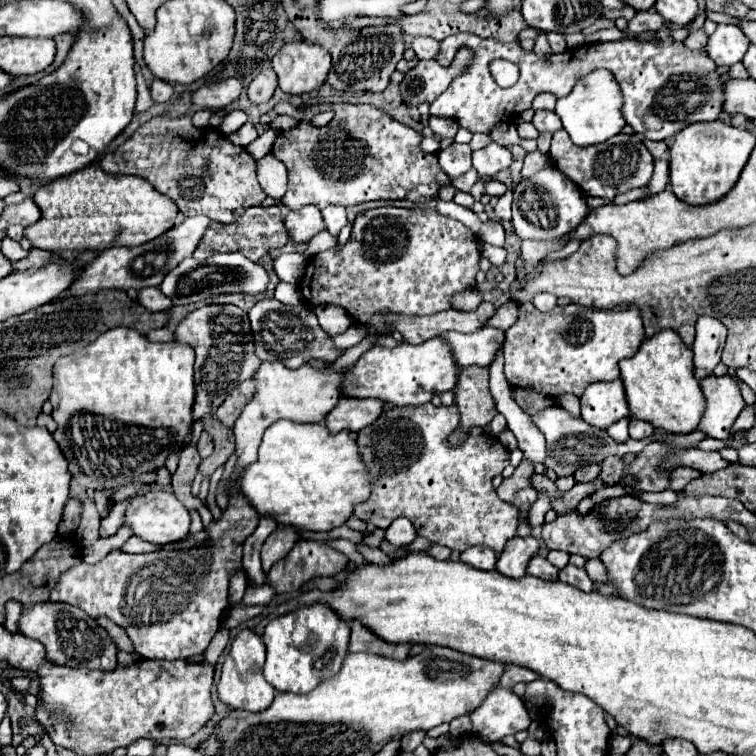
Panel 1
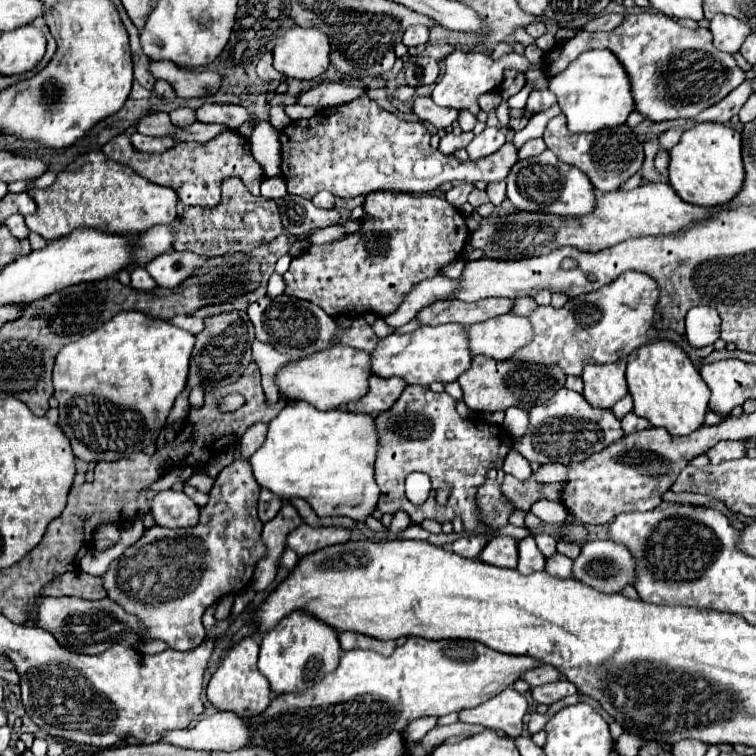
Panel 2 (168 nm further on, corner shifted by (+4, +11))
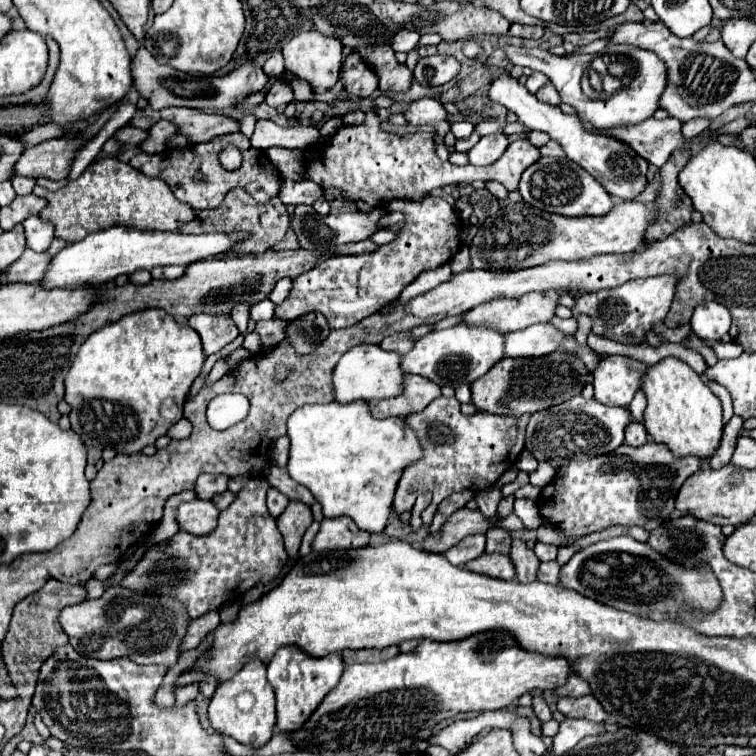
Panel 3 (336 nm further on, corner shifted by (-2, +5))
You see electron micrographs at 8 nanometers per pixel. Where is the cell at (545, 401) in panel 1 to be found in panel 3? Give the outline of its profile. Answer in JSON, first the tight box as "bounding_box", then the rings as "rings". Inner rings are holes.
{"bounding_box":[472,351,590,415],"rings":[[[556,351],[546,357],[536,359],[504,359],[496,363],[486,375],[476,379],[472,389],[472,403],[480,411],[492,411],[498,415],[522,415],[522,413],[536,413],[548,409],[552,405],[560,405],[574,395],[580,395],[584,385],[588,383],[590,371],[584,367],[580,357],[572,351]]]}

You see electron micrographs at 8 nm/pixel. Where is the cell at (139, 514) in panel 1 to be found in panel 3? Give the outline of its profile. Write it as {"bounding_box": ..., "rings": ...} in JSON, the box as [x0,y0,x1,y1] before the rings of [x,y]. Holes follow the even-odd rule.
{"bounding_box":[176,499,220,535],"rings":[[[194,499],[194,501],[182,503],[178,507],[176,519],[178,519],[182,531],[192,533],[192,535],[206,535],[216,529],[218,515],[220,515],[220,511],[212,501]]]}

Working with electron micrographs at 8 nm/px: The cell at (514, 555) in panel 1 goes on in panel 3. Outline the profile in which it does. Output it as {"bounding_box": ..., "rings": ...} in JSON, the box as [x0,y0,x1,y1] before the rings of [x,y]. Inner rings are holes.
{"bounding_box":[464,553,516,581],"rings":[[[484,553],[480,555],[480,559],[472,559],[472,563],[464,565],[468,571],[480,573],[480,575],[488,575],[494,579],[502,579],[502,581],[512,581],[516,577],[516,571],[512,567],[512,561],[508,555],[500,555],[500,553]]]}

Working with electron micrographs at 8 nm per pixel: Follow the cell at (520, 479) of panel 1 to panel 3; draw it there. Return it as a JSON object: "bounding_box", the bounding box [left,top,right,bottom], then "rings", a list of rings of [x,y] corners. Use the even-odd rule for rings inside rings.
{"bounding_box":[422,507,490,553],"rings":[[[464,507],[464,509],[458,509],[456,513],[452,513],[444,521],[444,525],[438,533],[428,535],[422,541],[422,549],[428,553],[444,553],[446,549],[450,549],[454,543],[458,543],[466,535],[486,533],[488,529],[490,529],[490,523],[478,509]]]}

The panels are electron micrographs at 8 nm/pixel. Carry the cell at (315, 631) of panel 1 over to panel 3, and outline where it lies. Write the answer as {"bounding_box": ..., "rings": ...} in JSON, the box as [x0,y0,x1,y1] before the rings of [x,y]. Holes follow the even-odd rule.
{"bounding_box":[268,647,344,733],"rings":[[[282,647],[276,651],[272,661],[268,663],[268,681],[276,693],[276,725],[282,733],[296,731],[302,727],[322,703],[322,699],[338,685],[342,677],[344,663],[338,653],[332,653],[322,659],[312,659],[310,655],[302,653],[298,647]]]}

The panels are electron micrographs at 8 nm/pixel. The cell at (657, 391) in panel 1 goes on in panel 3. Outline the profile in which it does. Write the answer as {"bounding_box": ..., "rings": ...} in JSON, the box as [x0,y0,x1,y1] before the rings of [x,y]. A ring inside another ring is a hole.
{"bounding_box":[642,357,724,459],"rings":[[[674,357],[662,359],[660,363],[656,363],[654,367],[650,367],[644,373],[642,389],[644,389],[646,399],[648,399],[648,407],[644,411],[644,427],[646,427],[646,431],[654,443],[662,443],[662,445],[670,447],[670,451],[676,457],[694,455],[700,459],[710,459],[718,451],[720,439],[722,439],[722,429],[724,429],[722,405],[720,405],[720,399],[706,387],[706,383],[700,379],[700,375],[690,365],[686,365]]]}

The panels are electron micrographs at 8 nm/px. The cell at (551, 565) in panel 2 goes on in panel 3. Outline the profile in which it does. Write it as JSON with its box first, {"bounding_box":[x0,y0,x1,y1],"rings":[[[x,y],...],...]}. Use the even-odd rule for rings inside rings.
{"bounding_box":[538,561,560,585],"rings":[[[556,561],[540,563],[540,567],[538,567],[538,581],[548,583],[548,585],[558,585],[558,575],[560,575],[560,565]]]}

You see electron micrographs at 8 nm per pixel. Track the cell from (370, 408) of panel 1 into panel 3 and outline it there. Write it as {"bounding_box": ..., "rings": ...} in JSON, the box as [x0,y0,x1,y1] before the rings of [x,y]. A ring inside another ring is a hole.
{"bounding_box":[372,375,442,419],"rings":[[[406,375],[404,377],[404,393],[392,399],[382,399],[372,405],[372,415],[376,419],[384,417],[406,417],[410,413],[418,413],[426,409],[436,397],[440,397],[442,391],[436,383],[430,379],[424,379],[420,375]]]}

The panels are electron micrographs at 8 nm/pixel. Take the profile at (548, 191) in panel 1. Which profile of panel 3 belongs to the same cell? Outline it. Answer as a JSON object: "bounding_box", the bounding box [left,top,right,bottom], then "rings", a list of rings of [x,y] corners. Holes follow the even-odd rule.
{"bounding_box":[520,157,614,217],"rings":[[[540,157],[534,165],[530,165],[520,179],[520,195],[532,207],[544,209],[548,213],[558,213],[566,217],[580,217],[580,215],[604,215],[608,213],[614,203],[608,191],[588,171],[584,171],[578,163],[570,159],[554,159],[554,157]]]}

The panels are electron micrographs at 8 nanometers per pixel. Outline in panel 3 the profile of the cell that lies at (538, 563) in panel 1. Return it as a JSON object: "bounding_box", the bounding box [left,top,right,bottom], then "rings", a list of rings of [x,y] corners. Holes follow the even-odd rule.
{"bounding_box":[510,539,540,583],"rings":[[[520,539],[512,541],[510,559],[512,559],[514,567],[516,567],[516,577],[518,577],[520,583],[536,581],[536,573],[538,573],[540,561],[536,559],[536,553],[526,547],[524,541],[520,541]]]}

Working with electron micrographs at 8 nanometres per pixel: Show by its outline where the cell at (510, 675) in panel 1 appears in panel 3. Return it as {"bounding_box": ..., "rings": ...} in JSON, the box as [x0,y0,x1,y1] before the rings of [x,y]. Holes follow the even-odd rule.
{"bounding_box":[556,675,592,697],"rings":[[[572,675],[564,687],[556,689],[558,697],[580,697],[580,695],[590,695],[590,693],[592,693],[590,685],[578,675]]]}

